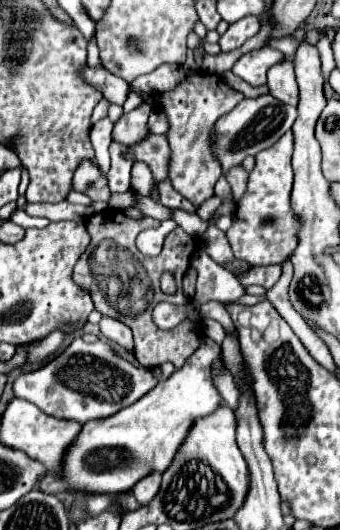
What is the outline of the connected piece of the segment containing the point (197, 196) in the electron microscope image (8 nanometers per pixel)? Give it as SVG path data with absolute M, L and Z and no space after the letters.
M197 71L187 75L175 89L161 93L159 109L167 115L169 121L169 179L175 191L187 197L195 207L199 207L205 199L213 197L213 187L221 177L223 169L219 159L213 153L213 127L217 119L227 115L241 103L243 95L231 89L219 75Z

